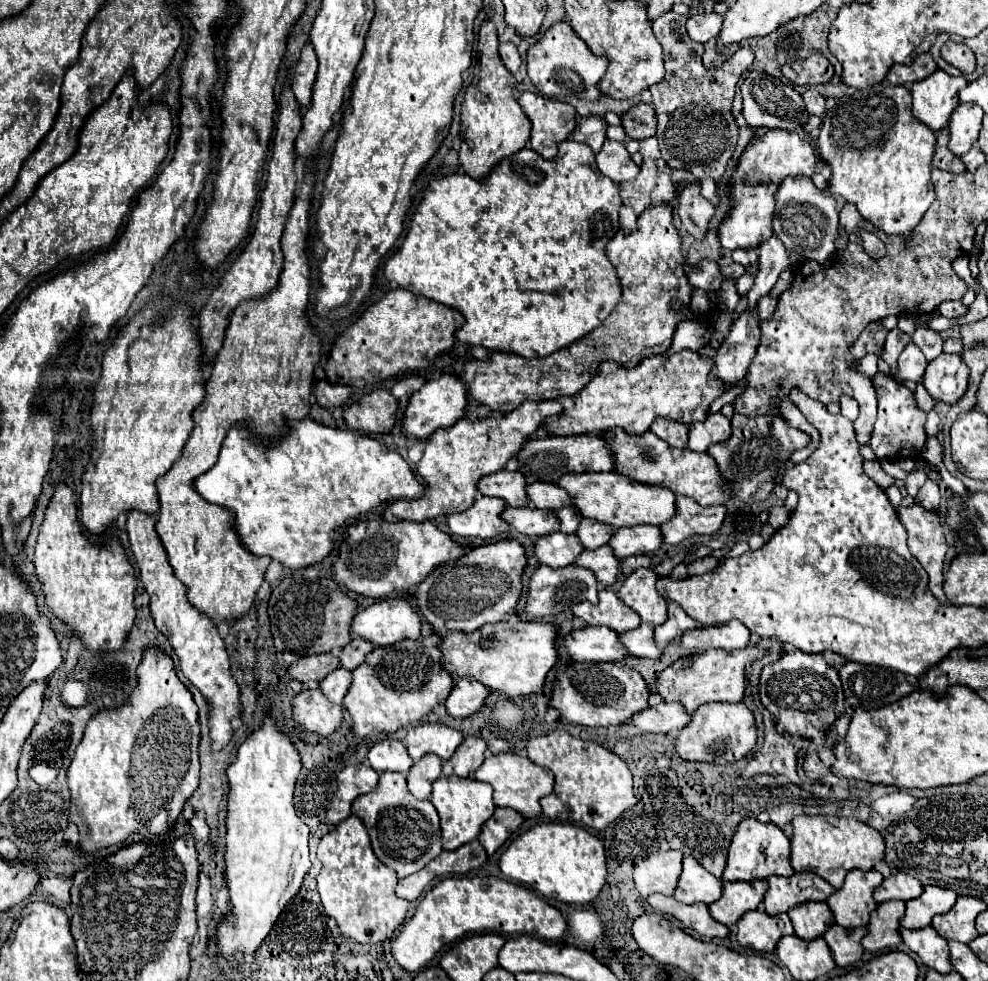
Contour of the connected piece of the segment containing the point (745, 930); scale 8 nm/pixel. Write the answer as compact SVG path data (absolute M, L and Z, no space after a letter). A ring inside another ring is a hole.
M750 910L738 920L738 942L756 952L772 952L782 936L792 934L788 914L770 916L762 910Z

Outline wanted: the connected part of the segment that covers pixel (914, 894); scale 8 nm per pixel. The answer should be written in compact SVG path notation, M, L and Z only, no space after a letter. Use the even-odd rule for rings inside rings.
M894 874L890 878L886 878L876 890L874 890L874 900L880 904L880 902L886 902L886 900L902 900L902 902L908 902L908 900L914 900L922 894L922 884L914 878L914 876L908 876L908 874Z

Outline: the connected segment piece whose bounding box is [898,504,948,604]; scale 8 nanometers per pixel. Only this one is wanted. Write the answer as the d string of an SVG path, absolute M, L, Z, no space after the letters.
M918 504L900 506L898 508L900 522L908 530L908 548L912 556L922 564L930 582L928 588L934 598L946 604L946 596L942 590L944 582L944 556L946 556L946 540L942 534L940 518L936 512L930 512Z

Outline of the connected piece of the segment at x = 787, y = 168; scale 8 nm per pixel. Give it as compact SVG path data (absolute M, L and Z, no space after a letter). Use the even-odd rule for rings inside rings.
M768 130L764 136L754 136L742 156L738 158L736 172L730 178L730 196L732 204L726 218L718 226L718 240L722 248L756 248L772 232L772 214L774 214L774 194L780 182L786 176L812 176L824 168L822 158L818 156L816 144L806 132L786 132L786 130Z

